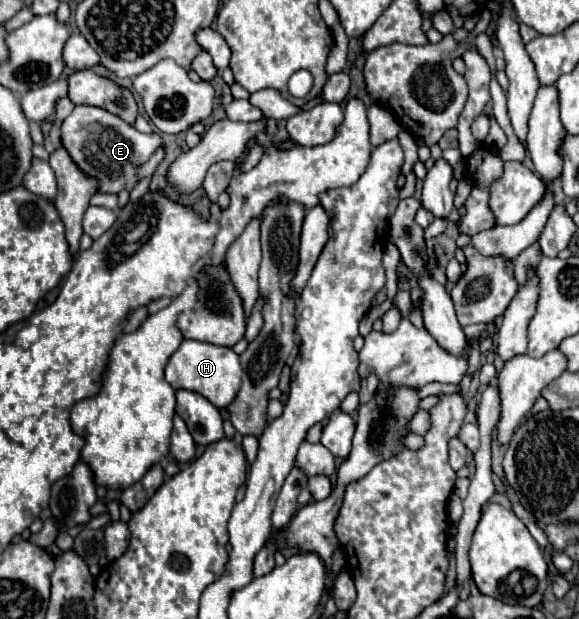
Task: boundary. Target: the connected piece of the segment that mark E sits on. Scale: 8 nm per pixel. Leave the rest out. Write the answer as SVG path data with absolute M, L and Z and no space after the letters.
M76 105L74 111L64 119L62 145L82 171L100 181L102 193L120 193L122 189L132 189L138 179L152 175L158 163L164 159L162 141L156 133L140 133L126 121L120 121L120 117L88 105Z

